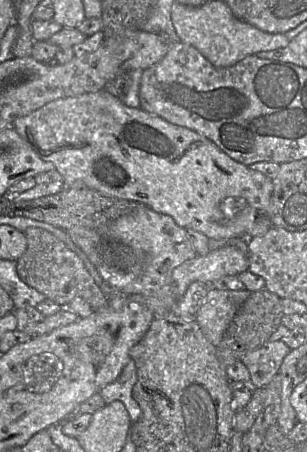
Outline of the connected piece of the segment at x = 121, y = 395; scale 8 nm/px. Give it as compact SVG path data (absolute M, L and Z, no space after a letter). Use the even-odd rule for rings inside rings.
M130 360L123 368L120 376L114 382L101 388L98 392L106 405L114 401L123 403L132 424L135 423L141 415L140 408L132 395L136 381L136 366L134 361Z

